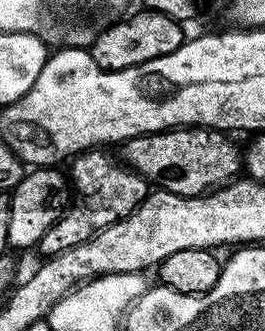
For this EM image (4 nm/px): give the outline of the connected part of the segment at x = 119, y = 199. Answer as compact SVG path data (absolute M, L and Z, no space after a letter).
M92 148L70 163L72 166L69 169L69 178L73 183L73 201L45 232L45 236L41 236L37 250L44 254L44 259L57 258L64 250L90 242L105 228L125 220L125 216L132 214L151 193L152 183L142 178L130 166L118 161L115 163L105 151L103 148Z

